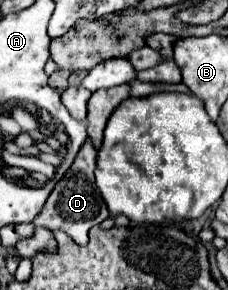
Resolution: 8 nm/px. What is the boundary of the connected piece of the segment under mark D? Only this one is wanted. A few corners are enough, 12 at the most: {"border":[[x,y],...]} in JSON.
{"border":[[86,138],[34,224],[86,244],[110,216]]}

